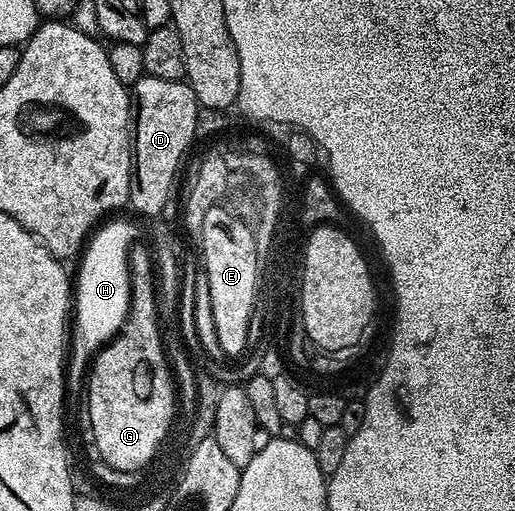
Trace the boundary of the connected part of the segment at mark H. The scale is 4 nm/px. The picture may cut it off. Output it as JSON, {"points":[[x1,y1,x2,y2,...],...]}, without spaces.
{"points":[[110,221,100,224,90,234,81,253,83,262,79,265,79,281,77,277,73,285,73,328,69,333,69,356,65,361,65,389,68,394,84,392,85,378,88,376,91,362,95,360,96,353,119,334,131,306,129,254,136,240,135,229,127,221]]}

